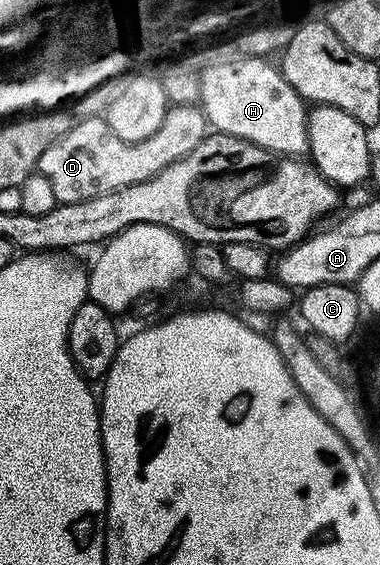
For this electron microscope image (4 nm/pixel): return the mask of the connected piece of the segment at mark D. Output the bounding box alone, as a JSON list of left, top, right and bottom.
[37,103,208,203]

